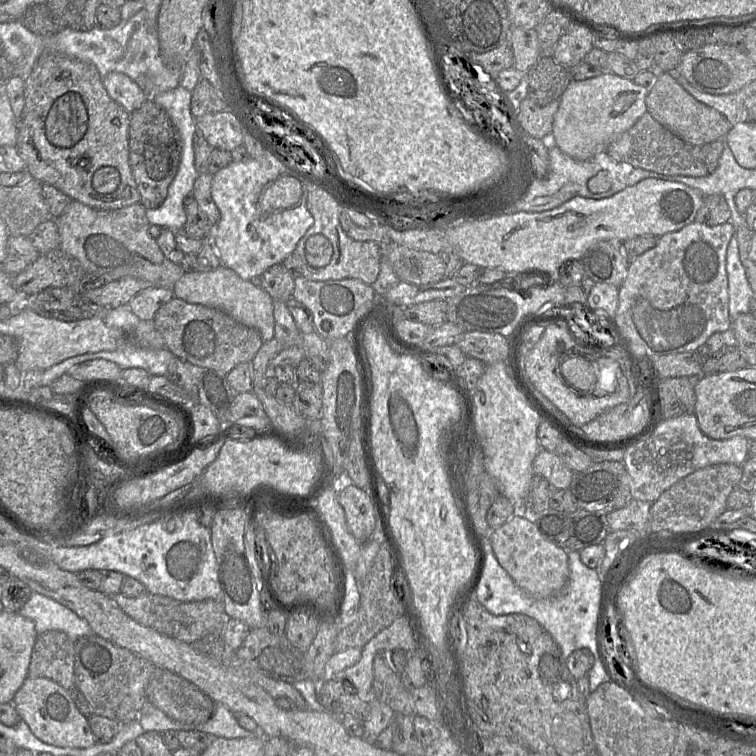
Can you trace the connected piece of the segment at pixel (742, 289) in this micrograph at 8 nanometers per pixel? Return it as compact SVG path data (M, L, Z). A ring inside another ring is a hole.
M735 234L731 238L727 248L726 270L728 278L729 316L731 321L733 321L741 314L750 312L750 302L754 297L739 257L738 241Z

